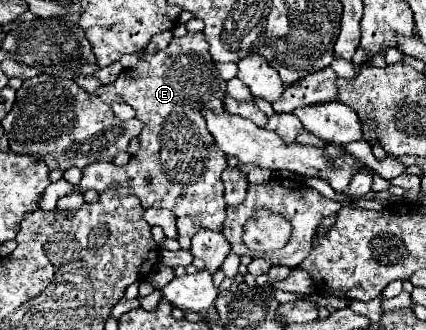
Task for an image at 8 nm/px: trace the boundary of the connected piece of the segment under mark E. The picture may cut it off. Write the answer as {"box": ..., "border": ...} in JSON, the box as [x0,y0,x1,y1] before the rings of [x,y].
{"box":[39,31,227,249],"border":[[[201,31],[187,33],[183,37],[173,39],[167,49],[163,49],[155,55],[143,53],[137,67],[123,69],[121,75],[111,85],[103,85],[99,89],[99,97],[105,103],[125,101],[127,105],[131,105],[137,111],[137,119],[143,123],[143,131],[139,133],[139,143],[141,143],[139,151],[123,167],[117,167],[115,163],[91,163],[89,167],[83,169],[83,177],[77,185],[71,185],[65,179],[51,183],[47,187],[43,199],[39,199],[39,209],[43,209],[43,211],[55,209],[57,199],[67,193],[73,193],[73,191],[85,193],[89,189],[95,189],[97,193],[103,193],[111,185],[117,187],[117,183],[119,183],[119,191],[121,191],[121,185],[125,189],[129,189],[129,191],[121,191],[121,193],[137,195],[145,209],[163,207],[163,209],[171,209],[175,213],[177,237],[179,237],[179,245],[183,249],[189,249],[191,237],[199,229],[221,231],[223,219],[227,217],[227,205],[223,201],[223,181],[221,181],[221,173],[227,169],[227,155],[223,155],[223,151],[219,151],[219,147],[215,147],[215,139],[207,131],[207,123],[201,113],[203,113],[203,109],[207,109],[205,103],[223,103],[225,95],[227,95],[227,81],[221,77],[213,59],[209,57],[207,41]]]}

